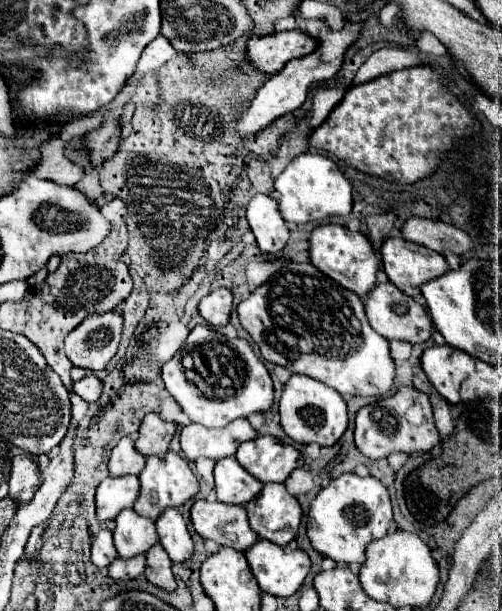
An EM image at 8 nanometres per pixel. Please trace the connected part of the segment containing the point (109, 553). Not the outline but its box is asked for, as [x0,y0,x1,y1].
[91,529,117,569]

